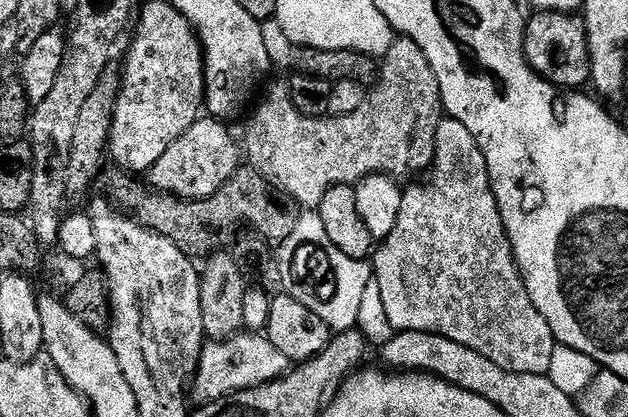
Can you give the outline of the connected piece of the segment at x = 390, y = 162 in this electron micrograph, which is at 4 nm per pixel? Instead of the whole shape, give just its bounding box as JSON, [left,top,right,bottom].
[242,36,442,208]

